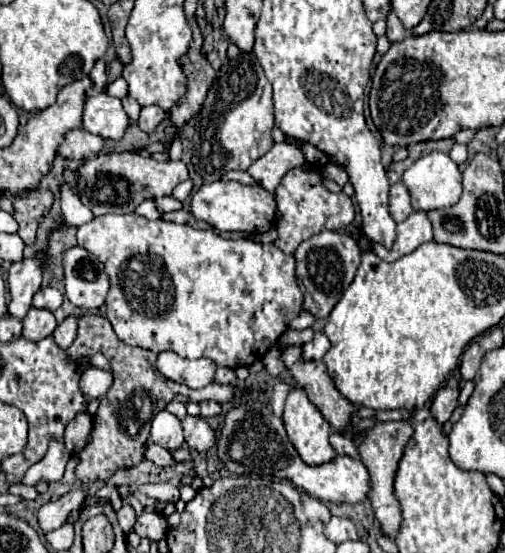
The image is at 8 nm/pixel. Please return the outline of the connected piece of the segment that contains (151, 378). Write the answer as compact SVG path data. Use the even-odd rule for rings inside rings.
M90 313L82 315L78 319L78 335L66 351L68 351L68 359L72 361L78 361L94 353L102 353L106 359L112 361L112 375L114 375L112 389L106 393L106 397L102 397L96 413L92 415L92 439L88 447L84 447L80 455L76 455L78 465L74 473L82 483L90 483L98 479L106 481L116 473L118 467L138 465L140 461L144 461L144 447L150 435L150 421L170 401L176 399L180 403L188 403L188 401L228 403L234 395L240 393L238 387L220 385L216 381L208 383L202 389L190 389L176 381L168 381L164 375L156 371L156 355L148 349L130 347L124 341L120 341L112 325L108 323L108 319L102 315L90 315Z

